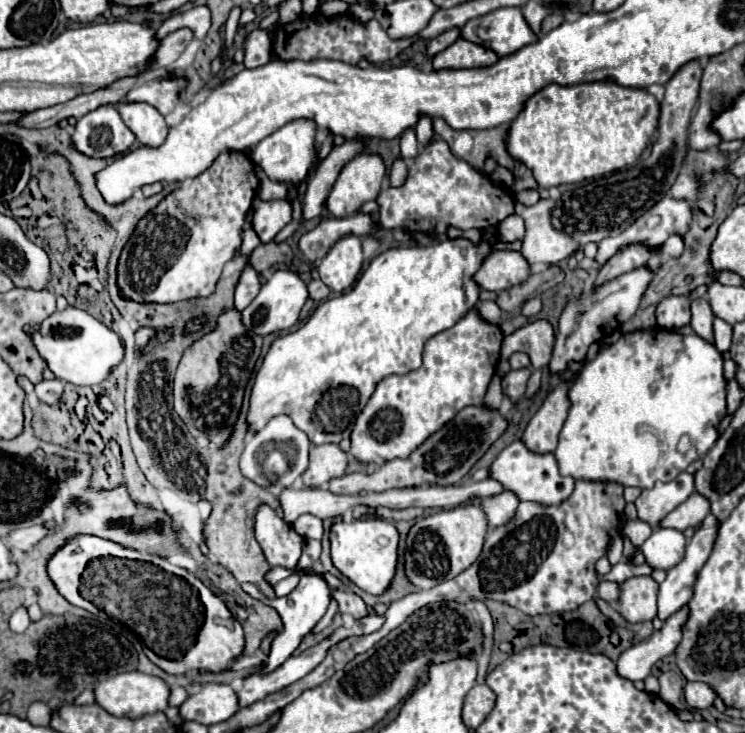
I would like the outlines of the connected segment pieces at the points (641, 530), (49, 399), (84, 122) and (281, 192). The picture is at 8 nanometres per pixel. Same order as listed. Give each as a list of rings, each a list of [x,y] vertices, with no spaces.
[[[629,520],[629,522],[625,522],[625,526],[623,526],[623,534],[633,542],[633,546],[635,546],[635,550],[639,550],[641,548],[641,544],[651,536],[651,526],[649,524],[645,524],[645,522],[641,522],[641,520]]]
[[[43,380],[39,384],[35,384],[35,394],[41,402],[53,406],[59,404],[61,396],[63,396],[63,382],[61,380]]]
[[[111,104],[99,106],[79,118],[71,138],[75,148],[91,158],[109,158],[127,152],[135,142],[133,132],[123,124],[117,108]]]
[[[255,166],[255,174],[257,174],[257,178],[261,180],[261,186],[263,186],[263,196],[261,196],[263,200],[279,200],[279,198],[287,198],[287,186],[285,186],[285,184],[269,180],[269,178],[265,176],[265,172],[263,172],[259,166]]]

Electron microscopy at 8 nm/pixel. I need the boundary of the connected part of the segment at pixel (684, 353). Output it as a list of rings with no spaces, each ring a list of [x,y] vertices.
[[[637,330],[603,348],[577,376],[569,390],[571,410],[559,434],[555,458],[563,476],[619,482],[651,488],[657,480],[677,478],[693,460],[703,458],[717,442],[717,426],[725,416],[723,358],[697,334],[681,336],[669,330]]]

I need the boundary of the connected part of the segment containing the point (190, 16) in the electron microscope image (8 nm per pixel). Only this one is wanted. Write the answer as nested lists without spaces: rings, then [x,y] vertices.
[[[195,6],[187,12],[181,14],[173,14],[171,18],[167,18],[159,28],[157,28],[157,38],[165,38],[169,32],[177,30],[177,28],[191,28],[197,40],[203,40],[211,28],[211,14],[207,6]]]

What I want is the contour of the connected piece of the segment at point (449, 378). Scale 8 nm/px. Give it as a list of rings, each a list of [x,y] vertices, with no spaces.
[[[473,308],[467,316],[463,316],[453,328],[443,330],[435,334],[433,338],[427,340],[425,350],[423,350],[423,366],[403,374],[403,376],[387,376],[383,378],[373,396],[369,398],[365,410],[357,416],[355,426],[351,430],[351,454],[363,462],[363,464],[385,464],[387,460],[393,458],[407,458],[421,442],[425,442],[431,434],[441,430],[447,422],[453,420],[457,410],[465,406],[477,406],[483,402],[483,396],[487,392],[489,380],[495,374],[495,366],[499,362],[499,352],[501,352],[501,342],[503,342],[503,332],[499,326],[483,322],[477,316],[477,310]]]

